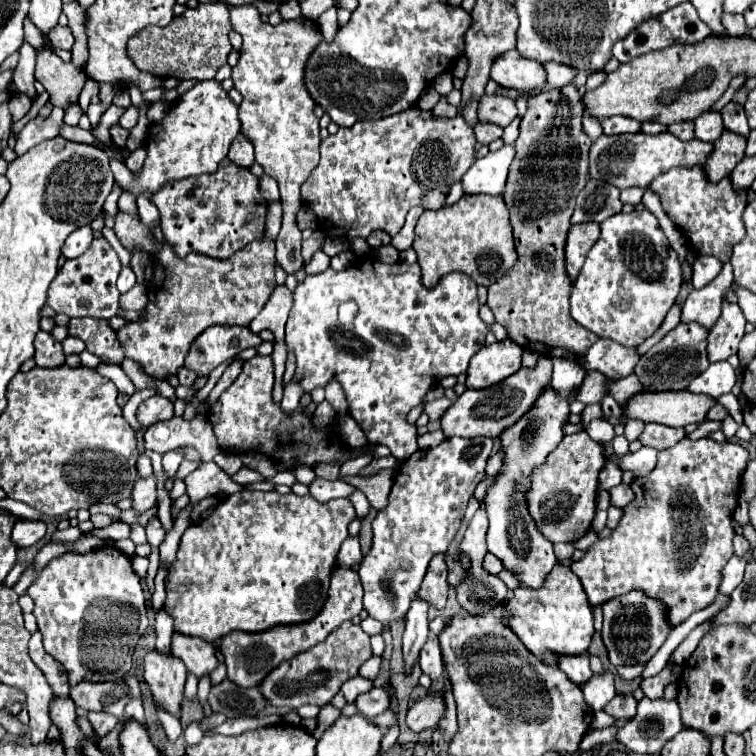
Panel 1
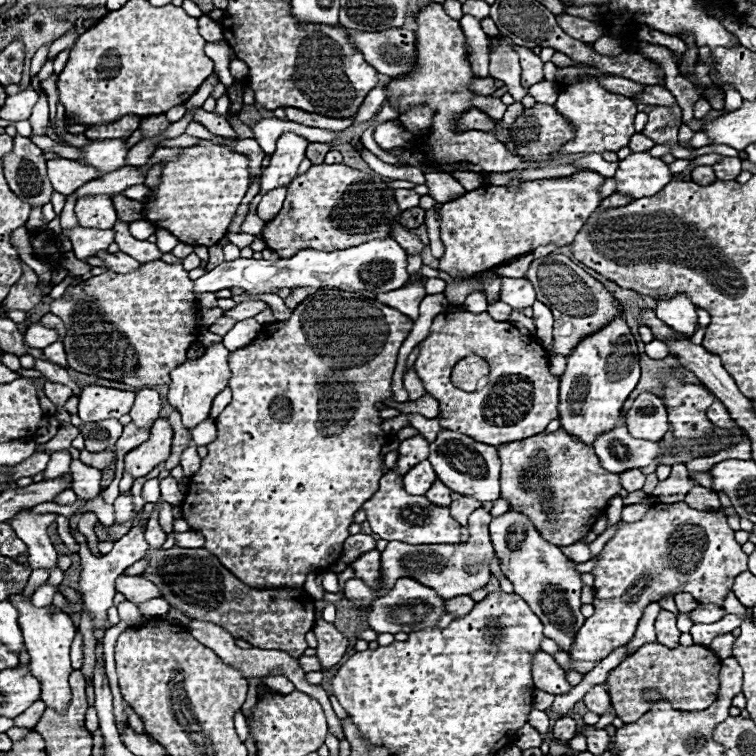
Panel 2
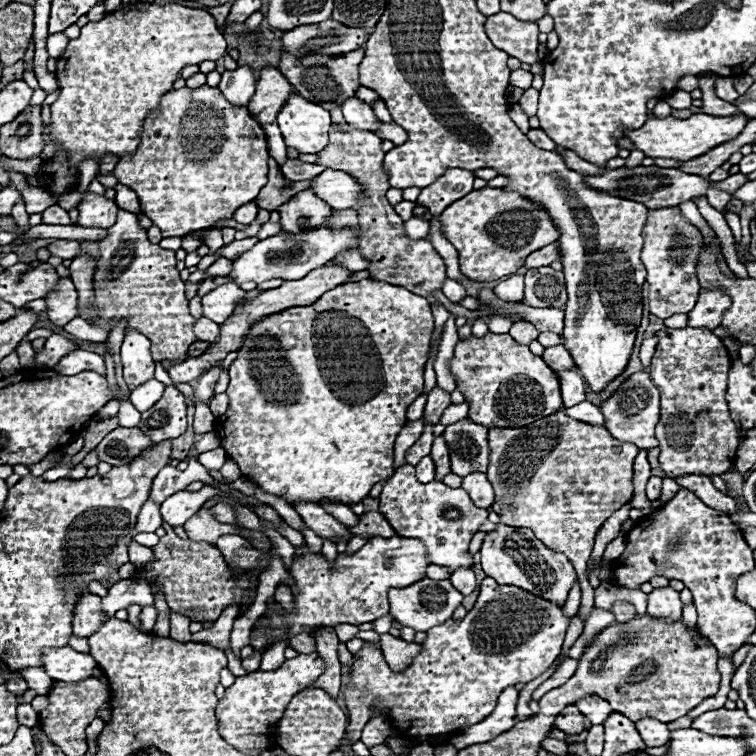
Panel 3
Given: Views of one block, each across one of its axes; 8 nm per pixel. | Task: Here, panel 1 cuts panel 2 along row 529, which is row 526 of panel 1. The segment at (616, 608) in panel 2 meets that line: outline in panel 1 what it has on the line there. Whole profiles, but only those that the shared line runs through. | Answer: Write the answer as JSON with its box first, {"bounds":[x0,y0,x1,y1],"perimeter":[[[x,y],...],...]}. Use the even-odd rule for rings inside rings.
{"bounds":[572,436,748,626],"perimeter":[[[684,436],[676,446],[668,448],[668,450],[662,450],[658,452],[658,464],[656,468],[650,472],[648,476],[648,482],[646,482],[646,488],[632,488],[636,498],[624,508],[624,516],[620,520],[620,524],[614,528],[614,532],[610,534],[610,538],[606,540],[600,540],[598,544],[590,546],[586,550],[586,554],[578,560],[578,562],[572,562],[572,572],[580,578],[586,594],[588,594],[588,600],[592,606],[598,606],[598,604],[604,604],[608,602],[610,598],[618,598],[622,594],[626,594],[630,588],[642,588],[648,596],[656,596],[658,600],[662,600],[668,608],[670,608],[670,620],[672,620],[672,626],[680,624],[682,620],[686,620],[692,612],[698,612],[706,606],[710,606],[718,594],[718,570],[722,570],[722,564],[726,564],[726,560],[730,560],[730,556],[734,554],[734,548],[732,548],[732,536],[734,536],[734,530],[732,530],[732,512],[736,508],[736,502],[738,502],[738,494],[740,494],[740,480],[738,480],[738,472],[742,472],[748,464],[748,452],[734,444],[734,442],[726,442],[726,444],[716,444],[712,438],[700,438],[700,440],[690,440],[688,436]]]}

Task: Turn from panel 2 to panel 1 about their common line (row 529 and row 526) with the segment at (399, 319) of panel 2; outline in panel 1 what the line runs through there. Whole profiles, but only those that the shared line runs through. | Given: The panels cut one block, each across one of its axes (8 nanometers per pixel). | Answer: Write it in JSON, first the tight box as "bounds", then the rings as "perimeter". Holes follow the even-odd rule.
{"bounds":[164,492,356,642],"perimeter":[[[236,492],[236,494],[226,496],[224,500],[220,500],[218,508],[206,520],[190,524],[190,528],[184,532],[184,536],[180,540],[176,562],[170,566],[170,572],[166,578],[166,602],[164,602],[166,610],[174,616],[174,630],[188,634],[188,636],[202,636],[204,640],[214,642],[234,630],[262,632],[276,624],[298,624],[298,622],[310,620],[312,616],[318,614],[318,608],[322,608],[322,604],[326,600],[326,592],[328,592],[328,584],[330,584],[330,570],[336,566],[338,550],[340,550],[344,538],[348,536],[348,524],[354,520],[354,516],[356,516],[356,512],[352,506],[336,512],[336,510],[330,510],[328,504],[320,504],[318,500],[314,500],[308,494],[306,496],[288,494],[276,502],[266,502],[262,492]]]}

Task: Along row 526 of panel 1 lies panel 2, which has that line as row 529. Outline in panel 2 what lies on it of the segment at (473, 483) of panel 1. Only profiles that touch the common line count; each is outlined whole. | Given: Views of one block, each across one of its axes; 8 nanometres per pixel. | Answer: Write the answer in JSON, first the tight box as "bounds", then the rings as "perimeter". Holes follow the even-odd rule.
{"bounds":[364,472,460,546],"perimeter":[[[388,472],[380,478],[378,492],[364,502],[370,528],[384,540],[406,542],[412,546],[418,544],[458,544],[460,542],[460,524],[450,516],[448,508],[434,506],[426,496],[406,494],[402,486],[402,476]]]}

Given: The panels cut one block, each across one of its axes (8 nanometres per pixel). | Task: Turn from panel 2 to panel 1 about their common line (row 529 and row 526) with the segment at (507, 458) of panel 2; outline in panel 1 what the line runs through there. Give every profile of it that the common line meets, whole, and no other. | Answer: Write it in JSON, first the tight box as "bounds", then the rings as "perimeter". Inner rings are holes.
{"bounds":[526,430,606,542],"perimeter":[[[586,430],[564,436],[562,442],[532,470],[532,482],[526,490],[528,514],[538,530],[552,542],[576,542],[590,532],[596,514],[598,474],[604,468],[606,454],[600,442],[594,442]]]}

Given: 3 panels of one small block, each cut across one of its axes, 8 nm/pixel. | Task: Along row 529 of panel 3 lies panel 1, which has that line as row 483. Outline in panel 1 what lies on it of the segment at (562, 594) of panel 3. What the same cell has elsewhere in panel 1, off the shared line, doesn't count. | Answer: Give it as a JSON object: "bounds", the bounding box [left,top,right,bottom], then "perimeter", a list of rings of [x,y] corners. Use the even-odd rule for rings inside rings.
{"bounds":[484,390,574,588],"perimeter":[[[546,390],[544,396],[538,398],[538,404],[518,420],[512,428],[508,428],[500,440],[502,448],[506,450],[504,458],[504,474],[496,480],[496,486],[492,486],[484,498],[486,512],[490,520],[488,528],[488,550],[502,560],[504,568],[514,574],[514,578],[520,582],[520,588],[542,588],[546,582],[546,576],[550,574],[552,566],[556,564],[554,556],[554,544],[546,540],[538,528],[534,526],[534,520],[530,520],[530,514],[526,512],[526,500],[524,492],[530,484],[530,472],[534,464],[540,464],[540,460],[546,460],[548,452],[562,440],[562,426],[568,420],[568,406],[574,400],[574,394],[568,400],[560,400],[554,390]]]}

